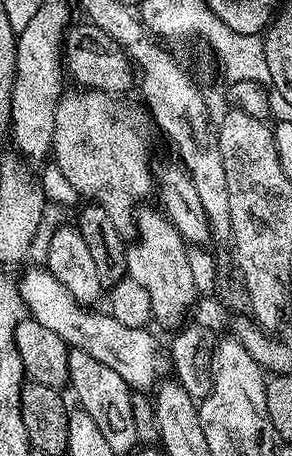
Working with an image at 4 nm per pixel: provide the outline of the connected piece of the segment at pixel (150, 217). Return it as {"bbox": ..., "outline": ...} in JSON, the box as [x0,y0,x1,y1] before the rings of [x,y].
{"bbox":[127,207,197,330],"outline":[[[140,207],[135,213],[133,241],[127,249],[127,275],[149,293],[153,301],[153,320],[175,330],[184,323],[183,315],[196,303],[197,293],[189,271],[188,245],[158,207]]]}

